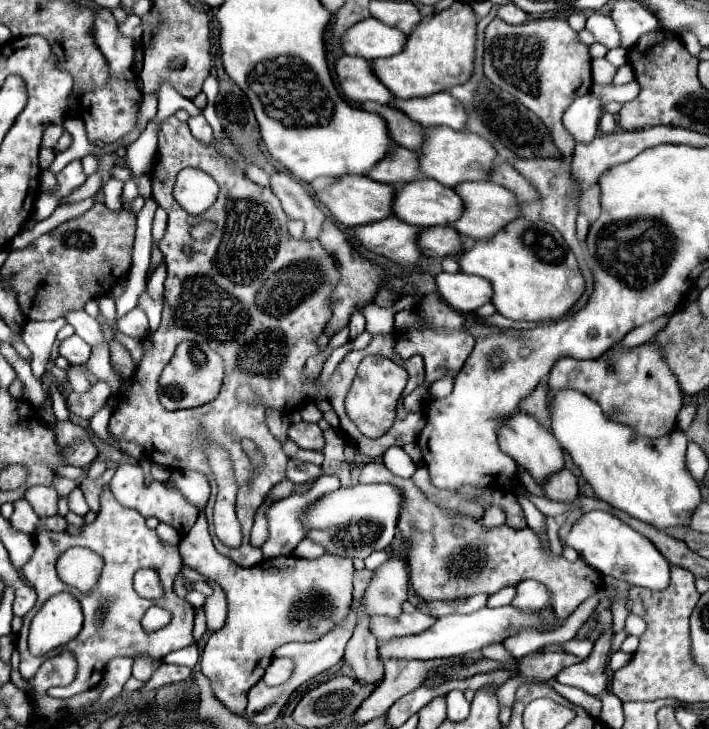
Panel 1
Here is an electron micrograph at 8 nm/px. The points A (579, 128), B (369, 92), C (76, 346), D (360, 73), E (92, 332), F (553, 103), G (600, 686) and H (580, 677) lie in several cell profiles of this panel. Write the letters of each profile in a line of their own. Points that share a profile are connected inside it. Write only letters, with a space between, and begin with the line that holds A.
A
B D
C
E
F
G H

